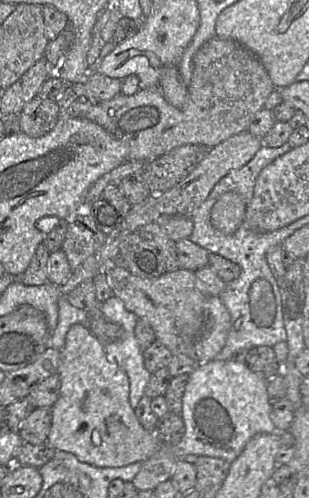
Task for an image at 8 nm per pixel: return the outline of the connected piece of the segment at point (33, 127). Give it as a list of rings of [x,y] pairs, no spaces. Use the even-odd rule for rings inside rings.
[[[38,96],[29,101],[20,113],[21,131],[33,138],[47,134],[58,120],[57,101],[42,99]]]

